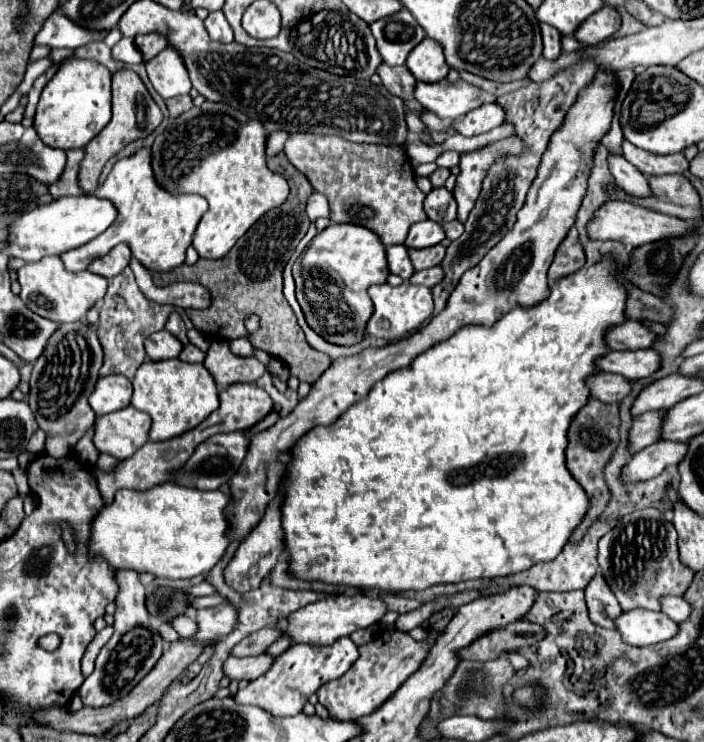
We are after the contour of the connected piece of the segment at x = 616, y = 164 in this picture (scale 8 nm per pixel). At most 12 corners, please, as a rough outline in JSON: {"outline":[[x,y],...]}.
{"outline":[[608,156],[610,172],[628,196],[648,198],[646,176],[622,156]]}

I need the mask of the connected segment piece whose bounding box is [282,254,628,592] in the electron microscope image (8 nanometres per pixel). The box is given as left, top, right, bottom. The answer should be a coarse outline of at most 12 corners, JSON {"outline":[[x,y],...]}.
{"outline":[[616,256],[464,326],[292,450],[292,572],[554,560],[626,320]]}

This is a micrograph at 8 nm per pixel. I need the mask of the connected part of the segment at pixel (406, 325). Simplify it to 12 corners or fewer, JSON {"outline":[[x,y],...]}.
{"outline":[[372,286],[366,332],[386,340],[434,312],[426,286]]}

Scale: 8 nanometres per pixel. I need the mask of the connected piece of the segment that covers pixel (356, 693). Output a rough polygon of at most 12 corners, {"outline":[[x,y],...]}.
{"outline":[[402,630],[358,648],[318,690],[338,720],[378,710],[422,666],[438,636]]}

